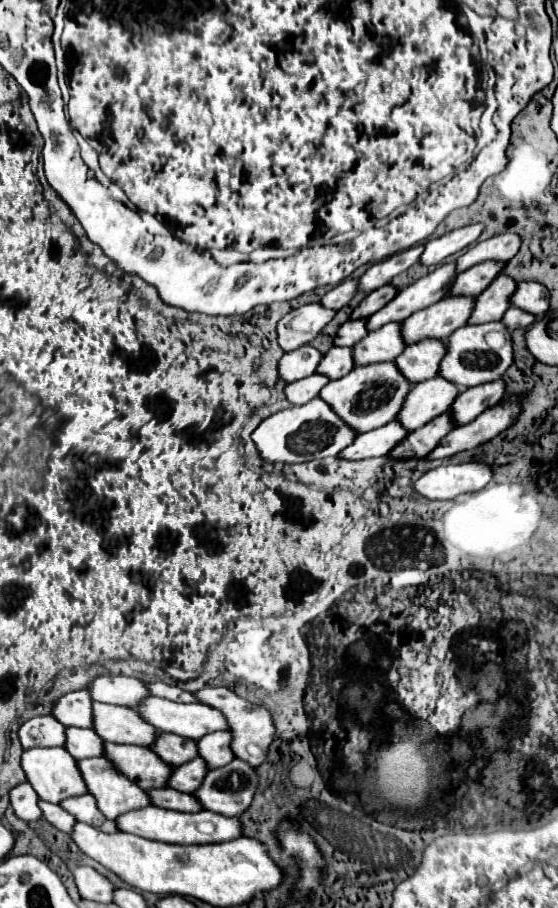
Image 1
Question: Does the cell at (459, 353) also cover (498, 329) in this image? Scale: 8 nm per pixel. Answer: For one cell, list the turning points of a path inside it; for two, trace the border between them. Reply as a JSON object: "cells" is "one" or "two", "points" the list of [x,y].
{"cells":"one","points":[[467,344],[480,329]]}

